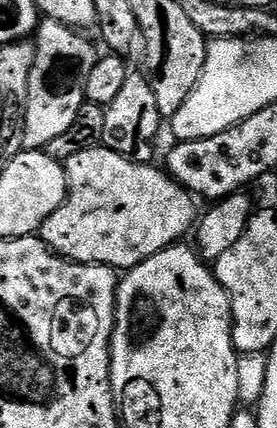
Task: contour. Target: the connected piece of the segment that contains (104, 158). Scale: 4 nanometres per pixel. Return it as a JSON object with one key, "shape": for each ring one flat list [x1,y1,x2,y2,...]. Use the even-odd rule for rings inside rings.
{"shape":[[103,144,70,156,70,160,62,165,68,181,68,199,60,205,58,212,45,220,38,231,38,236,59,258,110,266,117,272,127,272,166,247,187,239,184,237,187,234,189,237,197,225,197,199,183,190,163,169,155,170,155,165,122,156]]}

